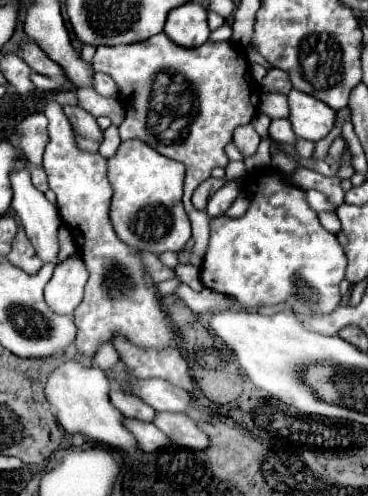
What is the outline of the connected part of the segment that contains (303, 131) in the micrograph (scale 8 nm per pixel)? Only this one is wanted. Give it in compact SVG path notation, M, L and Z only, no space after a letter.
M297 89L289 93L289 109L289 121L293 125L295 135L313 143L323 139L331 131L337 115L327 103Z

